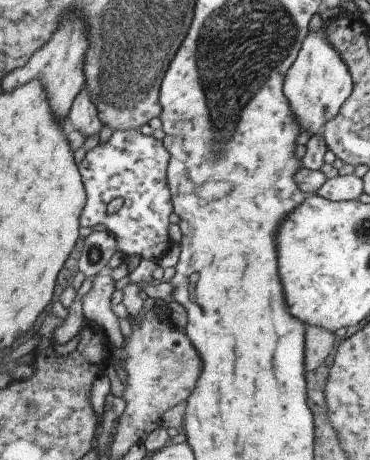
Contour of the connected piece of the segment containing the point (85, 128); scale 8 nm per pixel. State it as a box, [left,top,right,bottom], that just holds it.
[67,86,102,138]

